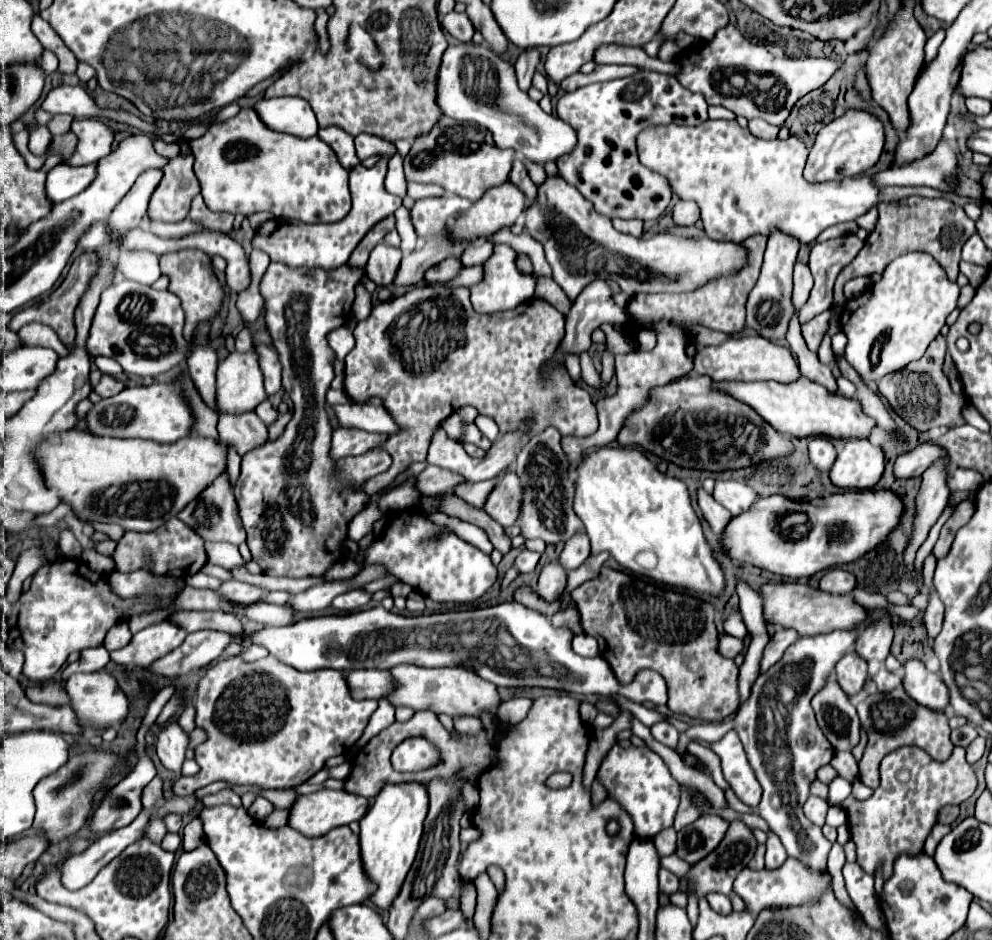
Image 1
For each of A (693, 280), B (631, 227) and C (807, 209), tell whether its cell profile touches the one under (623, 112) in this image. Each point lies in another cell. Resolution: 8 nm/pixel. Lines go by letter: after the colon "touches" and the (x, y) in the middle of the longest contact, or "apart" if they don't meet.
A: touches (584, 197)
B: touches (630, 218)
C: touches (661, 126)

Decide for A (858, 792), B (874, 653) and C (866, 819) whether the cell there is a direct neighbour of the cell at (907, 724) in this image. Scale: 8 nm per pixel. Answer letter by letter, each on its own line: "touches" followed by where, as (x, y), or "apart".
A: touches (865, 784)
B: apart
C: touches (910, 745)

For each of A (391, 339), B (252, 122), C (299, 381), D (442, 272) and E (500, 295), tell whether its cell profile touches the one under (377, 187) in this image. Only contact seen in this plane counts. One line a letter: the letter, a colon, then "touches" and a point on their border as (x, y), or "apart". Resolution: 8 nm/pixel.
A: apart
B: touches (325, 222)
C: touches (308, 267)
D: apart
E: apart

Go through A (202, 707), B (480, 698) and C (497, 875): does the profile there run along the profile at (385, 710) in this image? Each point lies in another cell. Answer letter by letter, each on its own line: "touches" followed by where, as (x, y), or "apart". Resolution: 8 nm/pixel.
A: touches (367, 722)
B: touches (390, 702)
C: apart

